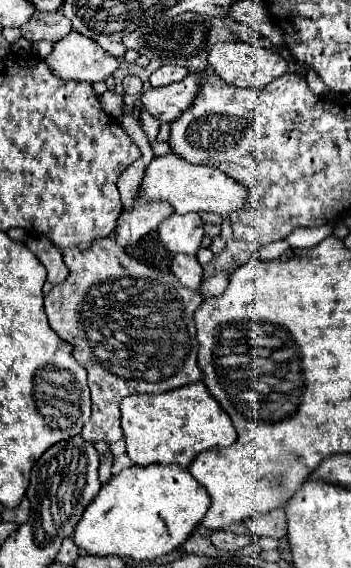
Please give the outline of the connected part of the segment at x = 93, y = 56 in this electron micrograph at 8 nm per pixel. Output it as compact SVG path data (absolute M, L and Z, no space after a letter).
M71 32L67 38L59 40L45 60L59 78L85 80L91 84L105 80L119 68L115 56L107 54L97 42L79 32Z

